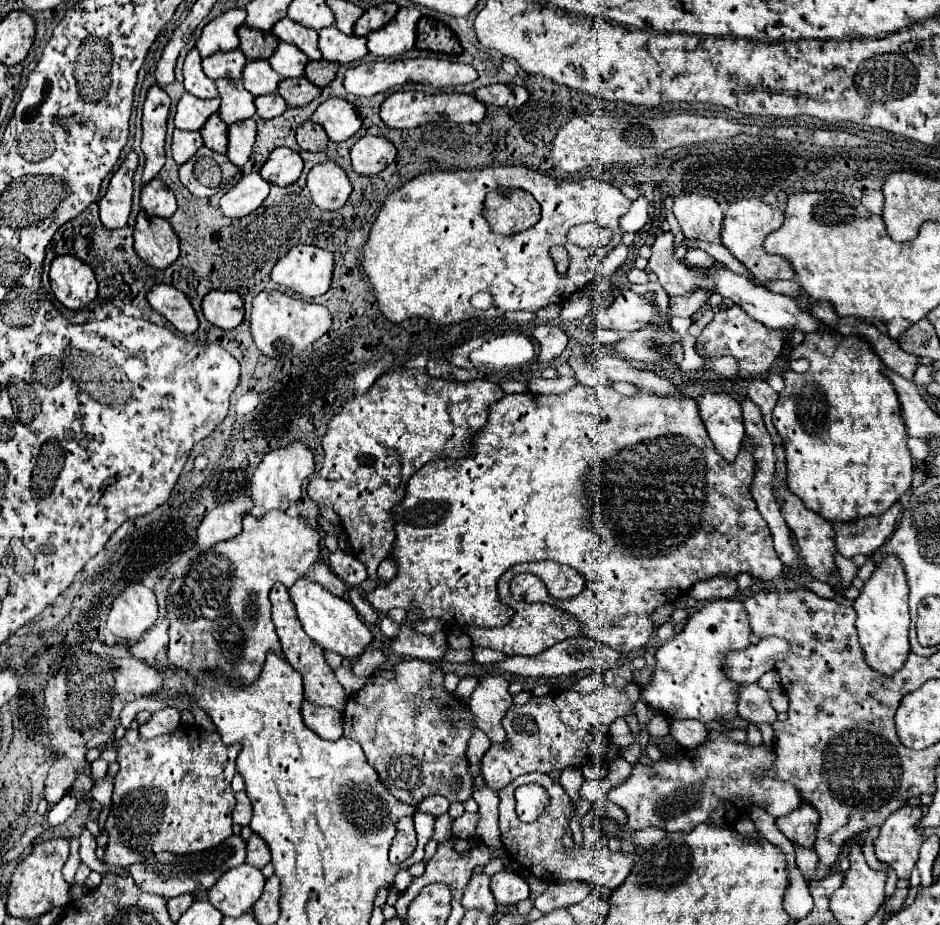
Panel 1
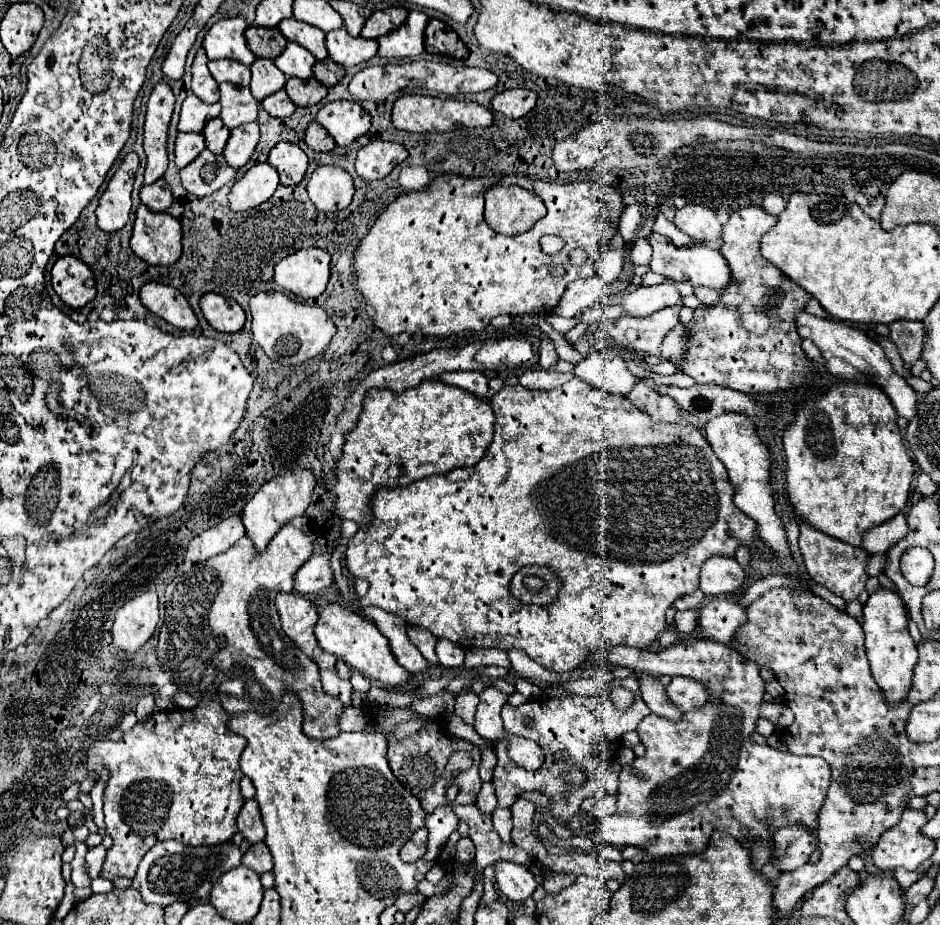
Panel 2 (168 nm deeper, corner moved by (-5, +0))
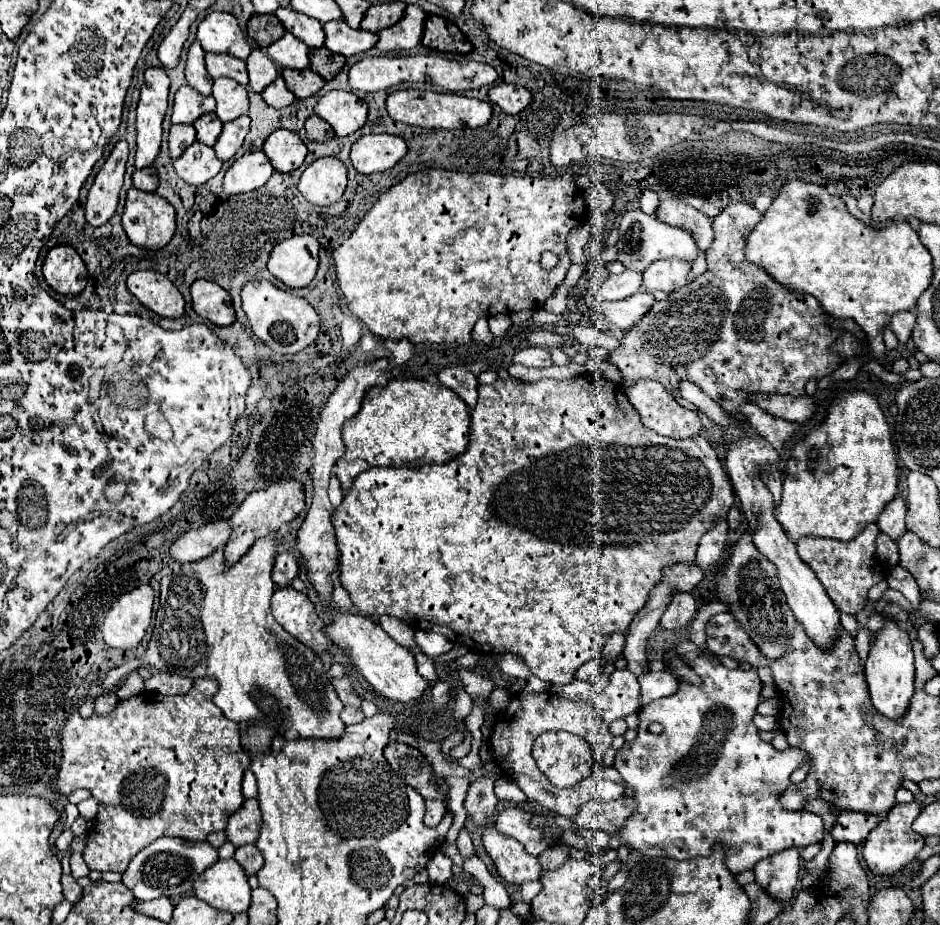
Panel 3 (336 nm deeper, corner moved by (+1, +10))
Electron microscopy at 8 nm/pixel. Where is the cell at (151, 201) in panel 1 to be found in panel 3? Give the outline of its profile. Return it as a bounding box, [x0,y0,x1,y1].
[132,166,158,192]

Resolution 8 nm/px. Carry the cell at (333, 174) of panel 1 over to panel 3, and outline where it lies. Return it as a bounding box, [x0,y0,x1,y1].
[298,158,346,206]

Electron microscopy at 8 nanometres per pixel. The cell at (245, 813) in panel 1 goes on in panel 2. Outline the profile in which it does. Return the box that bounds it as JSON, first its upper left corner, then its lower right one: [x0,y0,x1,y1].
[238,800,266,844]

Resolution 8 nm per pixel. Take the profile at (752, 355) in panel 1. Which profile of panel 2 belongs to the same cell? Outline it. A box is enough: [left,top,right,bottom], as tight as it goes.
[678,206,816,394]

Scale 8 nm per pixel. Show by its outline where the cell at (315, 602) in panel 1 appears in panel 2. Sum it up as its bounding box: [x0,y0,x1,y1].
[314,604,412,690]

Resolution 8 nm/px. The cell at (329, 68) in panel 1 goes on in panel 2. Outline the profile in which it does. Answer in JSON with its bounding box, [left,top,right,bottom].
[314,58,344,88]

